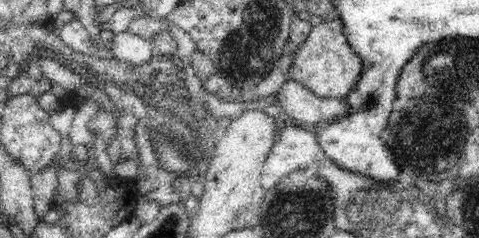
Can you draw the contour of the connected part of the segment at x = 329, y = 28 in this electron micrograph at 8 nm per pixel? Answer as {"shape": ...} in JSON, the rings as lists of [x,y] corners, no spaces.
{"shape":[[[331,17],[327,21],[312,25],[306,41],[296,51],[293,66],[289,69],[291,79],[288,81],[305,85],[319,97],[341,98],[353,92],[362,70],[363,61],[347,40],[343,20]]]}

